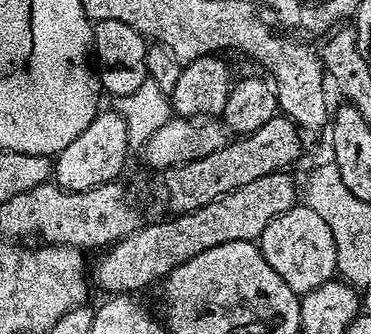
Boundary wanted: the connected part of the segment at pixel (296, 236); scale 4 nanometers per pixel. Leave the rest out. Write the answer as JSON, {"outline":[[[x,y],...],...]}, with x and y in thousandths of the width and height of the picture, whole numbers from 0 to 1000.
{"outline":[[[801,611],[760,635],[701,698],[695,734],[717,790],[782,850],[792,877],[817,886],[868,850],[898,841],[906,820],[906,734],[900,707],[868,659],[830,614]]]}

